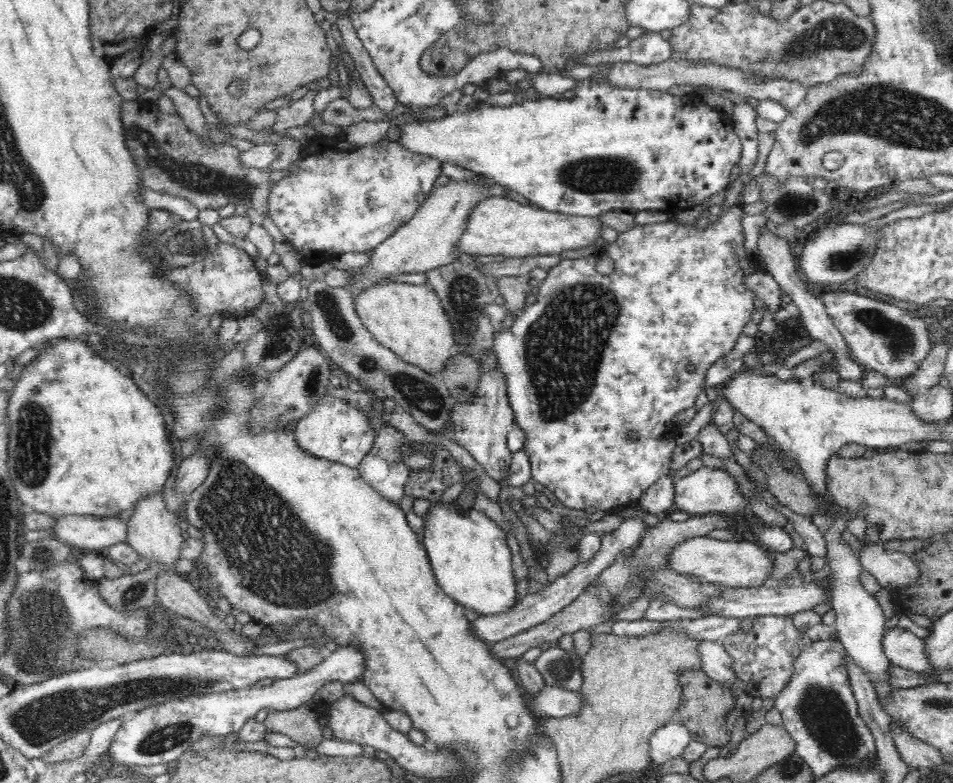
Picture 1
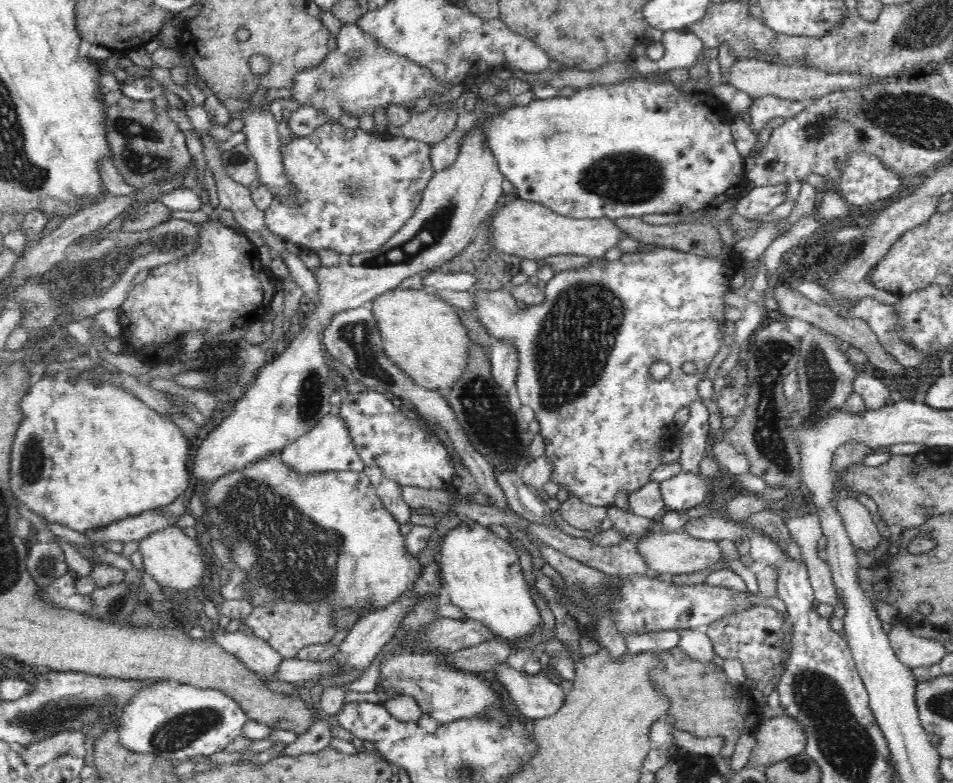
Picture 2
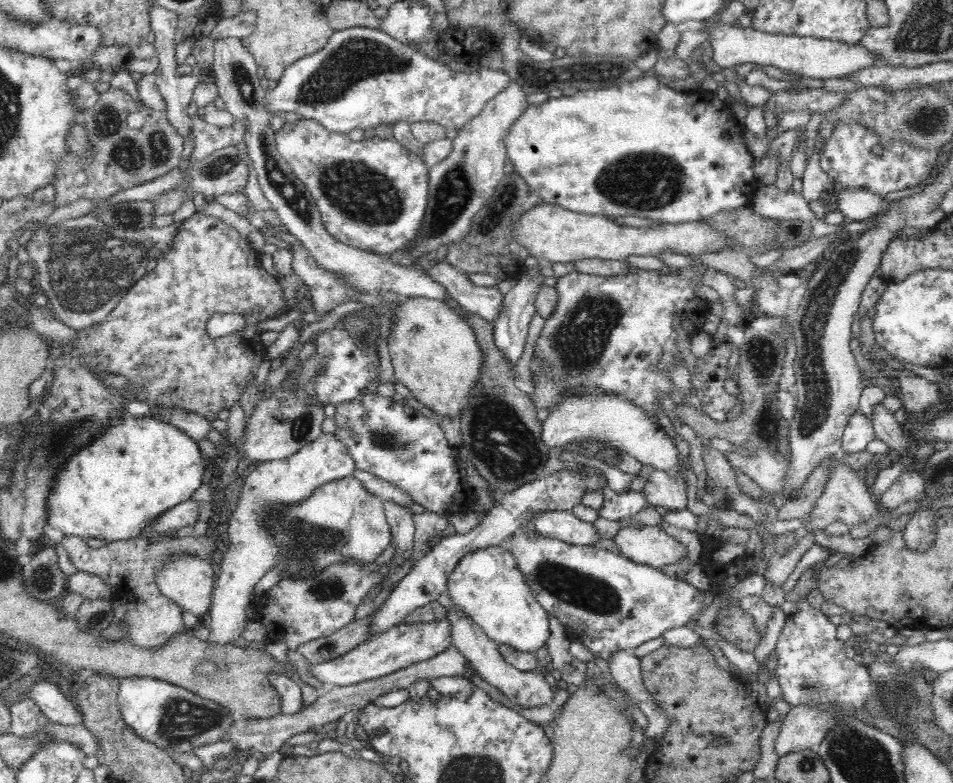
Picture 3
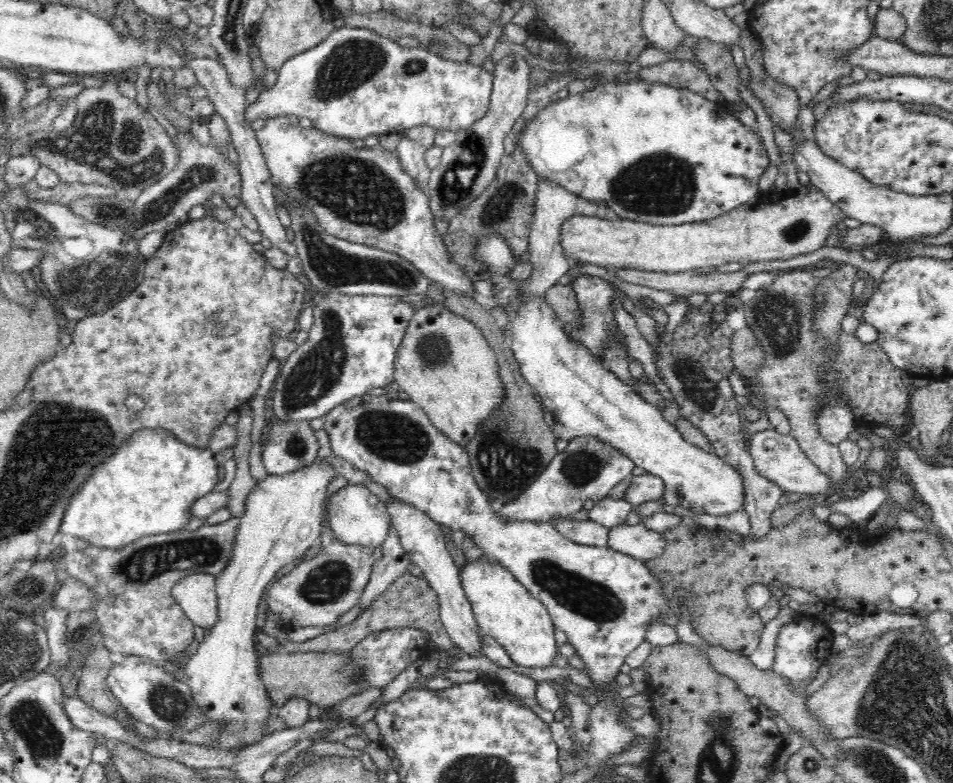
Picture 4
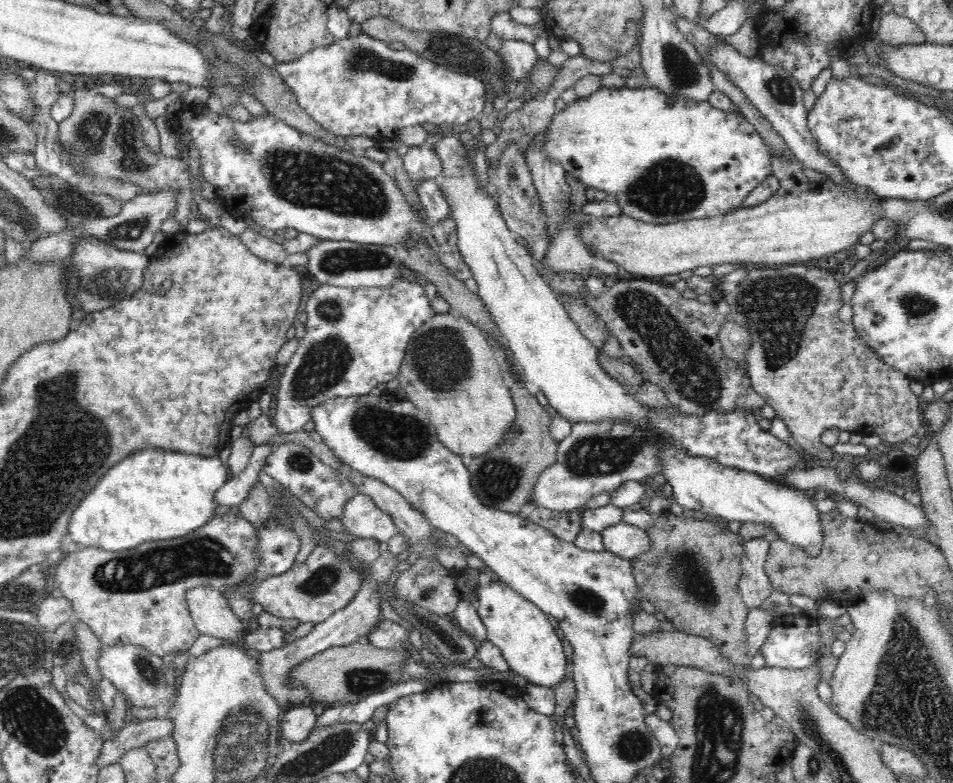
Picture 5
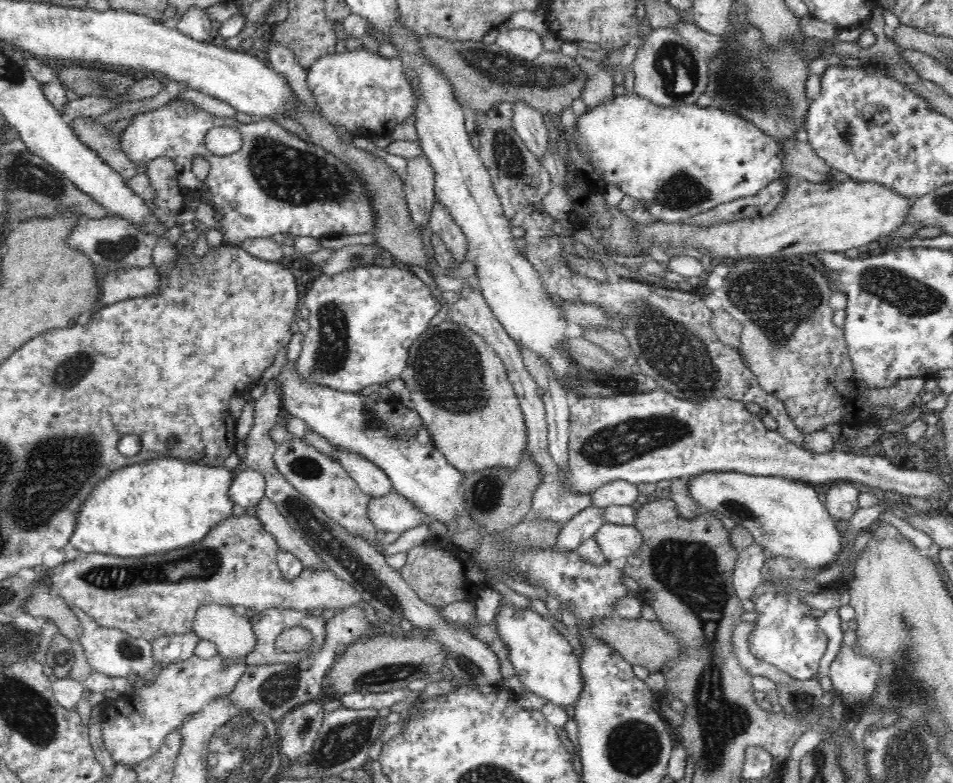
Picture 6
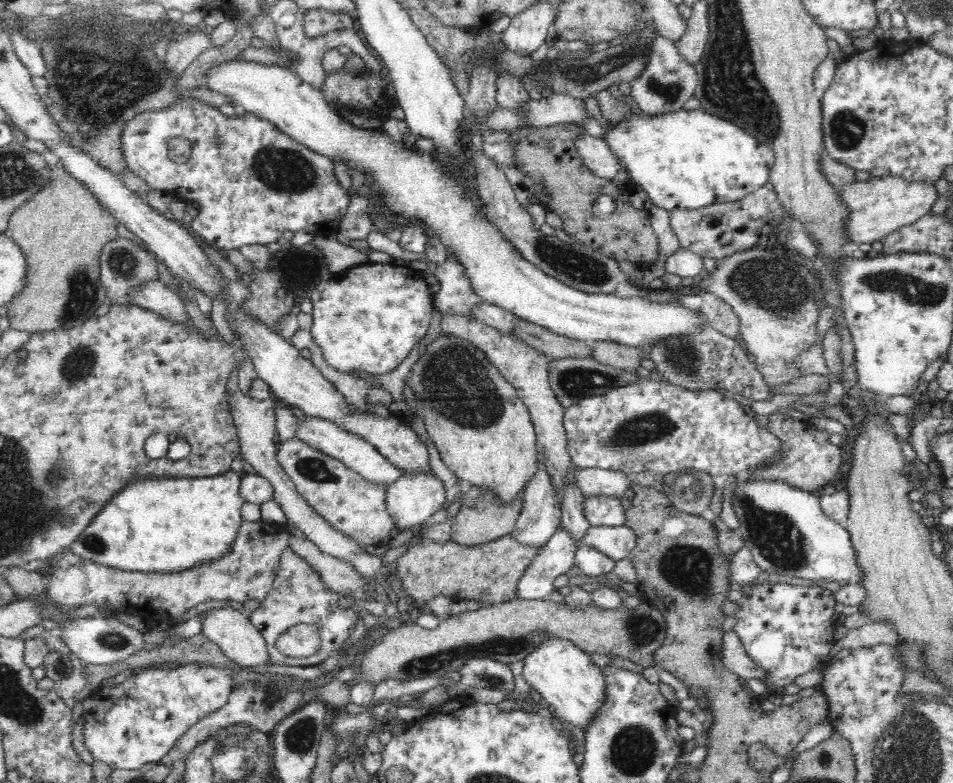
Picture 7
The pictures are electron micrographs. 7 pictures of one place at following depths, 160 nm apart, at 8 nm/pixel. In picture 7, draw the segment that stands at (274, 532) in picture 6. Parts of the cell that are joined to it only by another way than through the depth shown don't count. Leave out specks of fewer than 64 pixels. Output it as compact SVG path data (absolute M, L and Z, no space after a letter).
M288 530L287 534L290 538L287 547L318 572L325 588L335 593L351 594L354 599L364 599L367 593L366 583L356 574L352 565L322 552L312 542L295 536Z

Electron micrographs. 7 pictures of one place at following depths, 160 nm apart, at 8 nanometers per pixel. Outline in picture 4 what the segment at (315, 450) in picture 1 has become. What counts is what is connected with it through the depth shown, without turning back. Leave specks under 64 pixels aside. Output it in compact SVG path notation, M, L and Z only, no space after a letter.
M317 456L313 464L286 475L268 474L264 480L254 484L252 492L248 492L242 514L237 517L238 529L235 533L235 544L232 546L232 556L226 568L215 576L218 599L216 622L184 666L188 686L192 689L193 697L200 708L209 712L209 720L223 720L227 724L225 731L213 746L232 748L252 744L265 737L262 724L275 708L270 703L266 687L258 675L258 656L254 653L256 609L258 602L261 602L262 592L274 580L276 572L286 564L301 558L308 548L320 541L323 534L322 504L326 500L328 486L338 477L336 469L332 467L331 457L321 460Z

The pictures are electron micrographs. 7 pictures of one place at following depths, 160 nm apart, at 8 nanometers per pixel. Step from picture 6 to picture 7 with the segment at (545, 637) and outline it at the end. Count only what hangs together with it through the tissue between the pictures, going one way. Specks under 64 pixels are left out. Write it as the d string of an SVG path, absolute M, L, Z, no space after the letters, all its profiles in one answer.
M546 636L538 648L524 657L523 667L522 675L526 683L540 693L560 720L572 722L584 729L592 720L594 712L602 706L602 696L606 692L603 671L592 663L589 653L568 639Z

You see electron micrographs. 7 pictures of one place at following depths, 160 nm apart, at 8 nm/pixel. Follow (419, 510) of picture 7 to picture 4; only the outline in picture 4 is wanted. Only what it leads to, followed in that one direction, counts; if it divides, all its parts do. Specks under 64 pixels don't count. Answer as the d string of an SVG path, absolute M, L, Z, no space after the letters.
M350 484L338 489L328 496L322 514L323 524L327 524L327 532L331 532L341 544L345 546L362 546L378 548L382 547L389 534L391 516L386 503L380 501L380 497L372 493L363 484Z

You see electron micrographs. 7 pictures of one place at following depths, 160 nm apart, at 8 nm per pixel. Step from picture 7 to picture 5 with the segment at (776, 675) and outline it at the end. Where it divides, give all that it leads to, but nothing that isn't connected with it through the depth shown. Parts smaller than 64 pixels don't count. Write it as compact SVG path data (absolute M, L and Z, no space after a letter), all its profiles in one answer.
M804 613L796 615L777 615L773 620L773 627L766 642L761 647L763 658L768 667L778 667L790 670L804 670L810 668L821 656L822 642L820 629L812 624L812 618Z

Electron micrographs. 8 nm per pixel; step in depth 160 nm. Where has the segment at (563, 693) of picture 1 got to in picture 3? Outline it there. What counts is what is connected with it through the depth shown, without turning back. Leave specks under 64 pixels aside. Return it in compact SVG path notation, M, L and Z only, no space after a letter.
M457 607L457 613L447 613L447 617L451 622L453 646L465 654L472 670L480 673L484 681L500 689L502 694L519 708L535 709L544 705L554 706L556 688L546 682L544 674L536 671L520 671L514 665L508 664L499 651L499 643L488 638L482 627L474 623L460 607Z

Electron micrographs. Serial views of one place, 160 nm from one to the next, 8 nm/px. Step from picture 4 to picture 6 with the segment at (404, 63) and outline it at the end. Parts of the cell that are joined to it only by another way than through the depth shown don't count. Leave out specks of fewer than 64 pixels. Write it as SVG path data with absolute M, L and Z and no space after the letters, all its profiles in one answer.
M362 46L340 54L320 56L306 69L306 84L320 115L330 124L345 128L353 136L374 140L392 135L399 124L415 114L419 98L406 71L400 56L384 58L380 52Z

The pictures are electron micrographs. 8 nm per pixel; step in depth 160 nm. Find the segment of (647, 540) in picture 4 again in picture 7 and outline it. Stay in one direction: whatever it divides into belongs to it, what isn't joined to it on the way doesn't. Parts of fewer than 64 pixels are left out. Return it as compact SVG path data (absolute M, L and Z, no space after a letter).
M591 526L582 544L588 544L608 558L619 561L626 558L637 546L636 533L628 526Z

